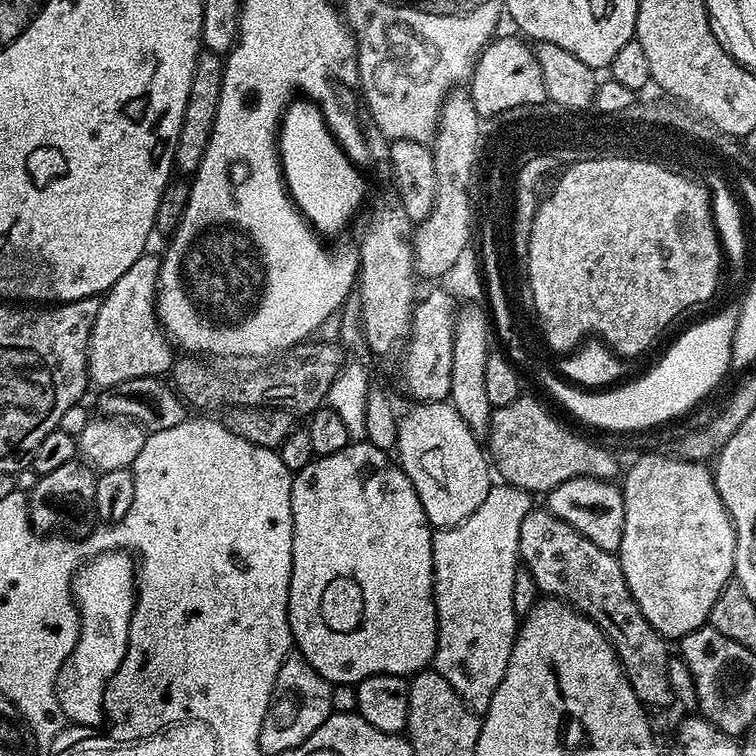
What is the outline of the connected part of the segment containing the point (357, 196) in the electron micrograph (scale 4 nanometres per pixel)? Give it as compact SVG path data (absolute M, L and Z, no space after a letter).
M293 99L288 109L284 111L284 118L280 121L278 133L278 155L282 165L284 183L296 207L300 209L304 219L312 225L317 233L323 234L325 237L332 236L335 232L342 231L344 227L347 229L357 219L358 213L365 207L364 176L360 173L363 171L348 157L342 145L336 141L330 125L323 116L323 110L311 99Z

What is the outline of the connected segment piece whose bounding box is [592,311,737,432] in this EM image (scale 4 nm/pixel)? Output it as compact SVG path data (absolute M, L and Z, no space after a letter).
M735 311L716 312L713 316L698 321L693 328L686 329L669 346L668 353L645 376L621 383L624 392L616 390L616 396L608 396L608 400L604 400L604 404L600 404L600 416L592 416L592 420L596 420L592 428L596 430L609 428L612 432L636 432L639 428L652 428L655 424L664 424L667 420L672 420L675 416L690 411L707 392L715 390L716 383L721 383L725 379L725 376L722 375L722 362L726 362L726 356L731 356L736 321L737 313Z

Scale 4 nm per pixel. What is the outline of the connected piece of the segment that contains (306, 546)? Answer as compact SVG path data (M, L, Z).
M349 442L345 448L338 450L338 454L326 454L325 456L317 456L312 459L309 464L302 466L302 470L295 472L292 478L292 489L290 490L290 510L292 511L292 573L290 574L290 586L288 587L288 621L290 622L290 630L292 631L292 639L294 648L299 655L306 658L306 662L310 662L310 666L314 666L314 670L318 670L318 674L323 680L335 686L337 684L359 684L360 681L370 678L374 674L394 674L395 676L403 676L411 678L417 672L427 669L429 665L436 659L436 643L438 642L438 618L436 617L436 603L432 597L432 587L434 586L434 558L432 557L432 534L434 528L428 523L426 510L422 508L422 502L419 501L418 494L410 482L410 478L400 467L399 463L390 455L387 456L382 449L376 444L368 444L369 442Z

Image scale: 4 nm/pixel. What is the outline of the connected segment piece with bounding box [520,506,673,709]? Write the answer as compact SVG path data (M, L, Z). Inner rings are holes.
M536 506L526 518L522 518L520 560L523 567L530 570L545 597L571 604L604 631L641 704L652 709L673 703L668 673L669 641L646 622L638 602L634 602L634 594L630 594L617 553L594 546L594 542L578 534L574 526L562 522L553 512Z

